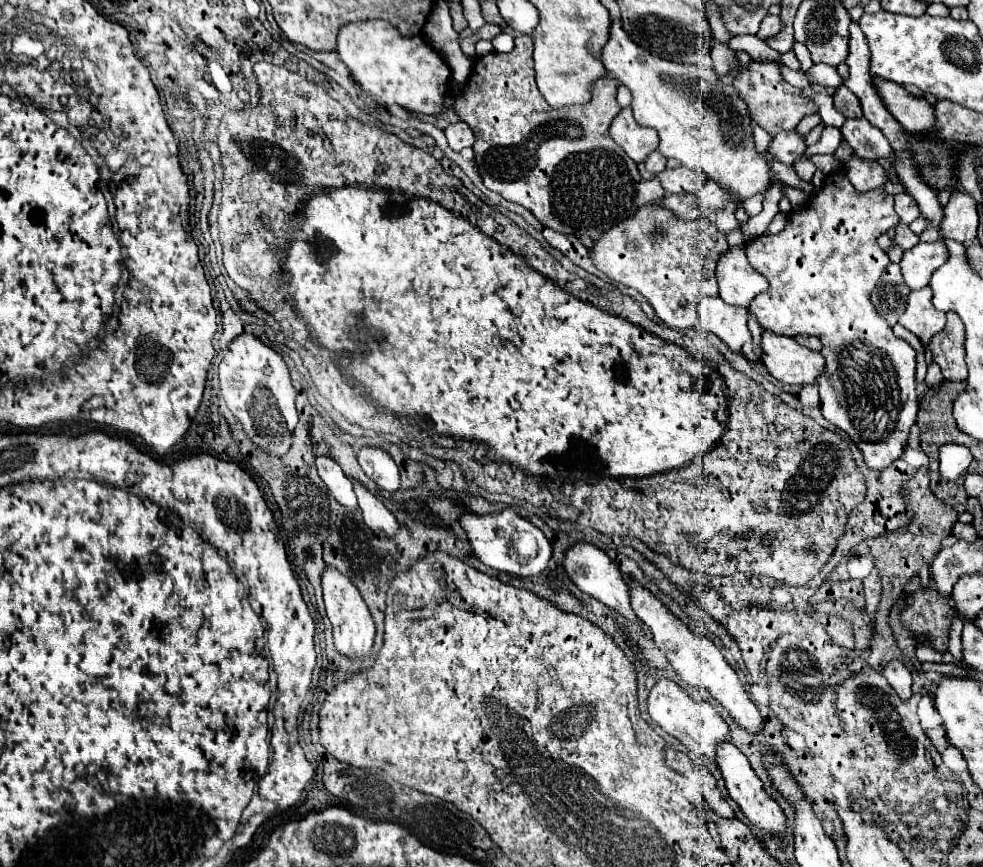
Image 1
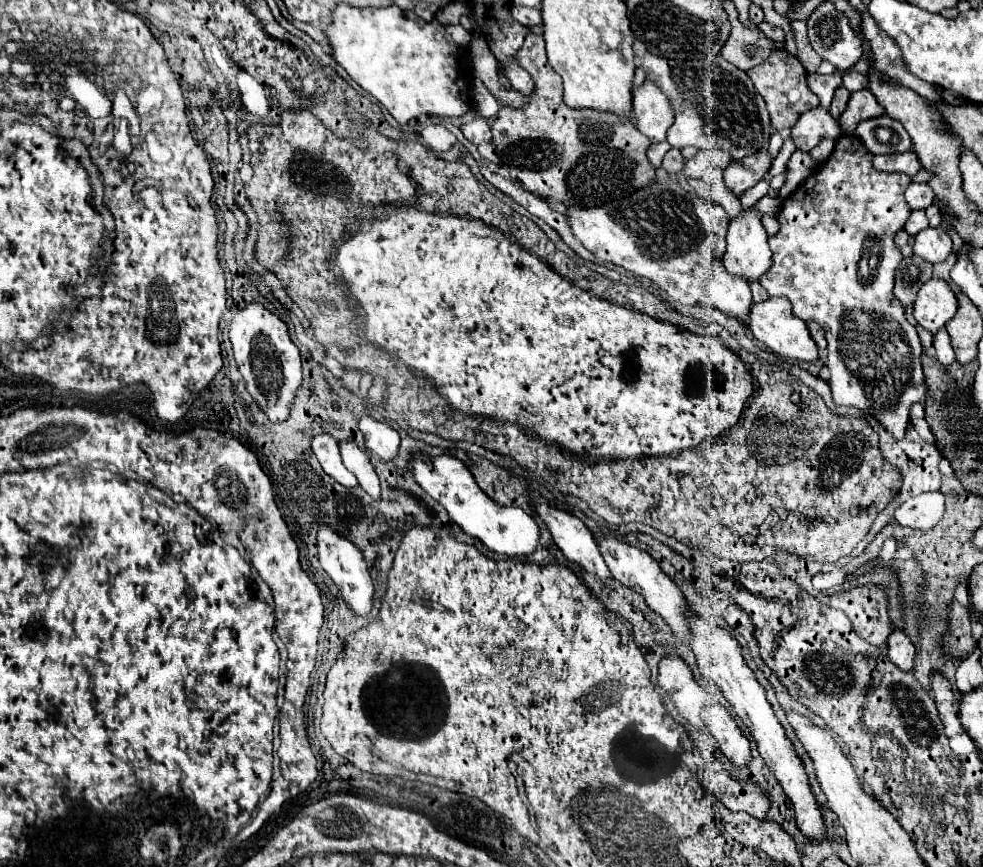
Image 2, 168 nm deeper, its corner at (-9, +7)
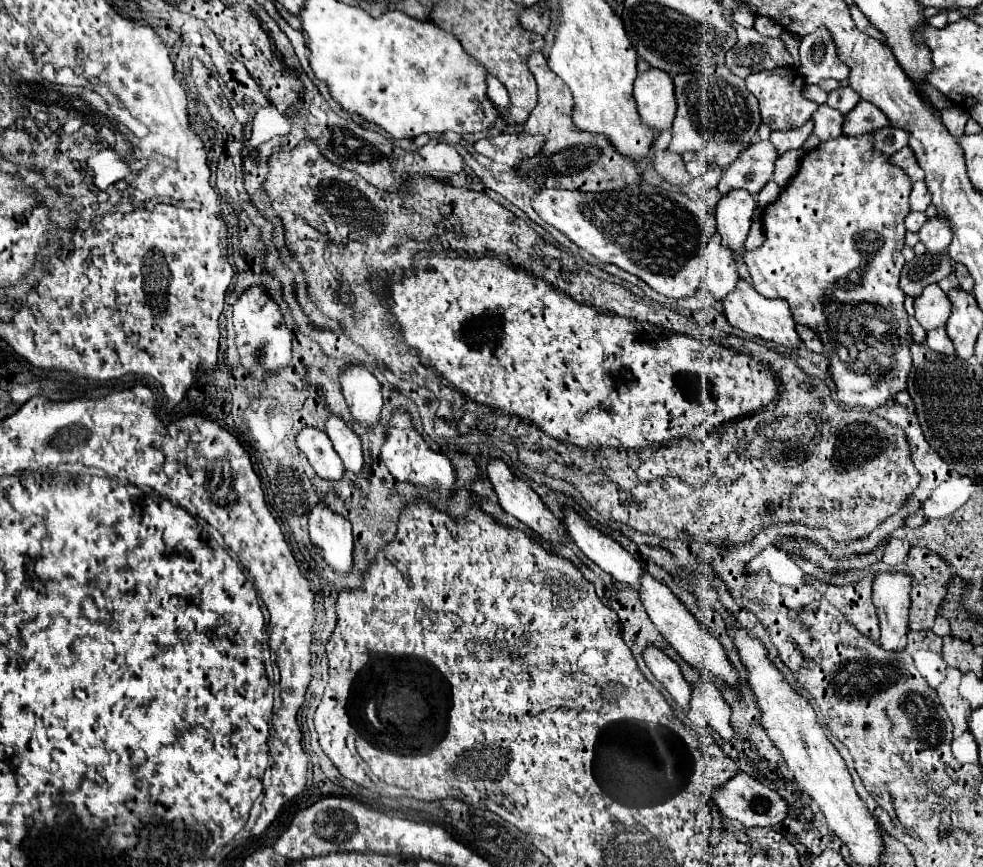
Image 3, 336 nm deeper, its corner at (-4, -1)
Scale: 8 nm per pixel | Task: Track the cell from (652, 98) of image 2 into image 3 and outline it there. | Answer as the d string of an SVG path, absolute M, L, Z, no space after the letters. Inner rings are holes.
M650 67L646 73L638 73L634 83L634 97L642 121L658 131L672 127L676 113L676 97L672 77Z

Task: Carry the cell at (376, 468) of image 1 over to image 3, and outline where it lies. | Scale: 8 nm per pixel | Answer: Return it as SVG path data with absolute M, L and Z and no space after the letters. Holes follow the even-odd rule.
M346 363L340 373L342 395L354 415L354 419L364 429L374 429L382 409L380 383L366 365Z

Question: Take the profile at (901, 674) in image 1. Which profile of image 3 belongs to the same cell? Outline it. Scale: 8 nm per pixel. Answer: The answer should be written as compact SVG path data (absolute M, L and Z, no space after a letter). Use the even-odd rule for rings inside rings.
M906 571L874 573L872 603L880 619L880 645L886 651L902 651L906 647L912 581Z

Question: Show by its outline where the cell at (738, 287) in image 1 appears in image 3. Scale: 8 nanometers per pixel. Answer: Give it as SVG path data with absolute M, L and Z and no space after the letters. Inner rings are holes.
M732 189L722 195L716 205L716 229L722 243L730 247L732 253L744 253L744 241L750 231L754 207L756 199L746 189Z

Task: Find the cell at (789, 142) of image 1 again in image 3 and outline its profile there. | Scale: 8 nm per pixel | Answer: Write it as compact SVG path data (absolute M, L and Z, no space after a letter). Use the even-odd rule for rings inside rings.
M820 105L812 117L816 121L812 135L816 135L820 141L828 141L828 139L842 135L844 113L840 113L838 109L832 109L828 105Z

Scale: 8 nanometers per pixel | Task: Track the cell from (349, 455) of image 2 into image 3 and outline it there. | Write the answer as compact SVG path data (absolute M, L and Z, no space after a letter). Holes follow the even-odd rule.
M328 415L326 433L334 443L334 449L340 455L344 467L352 473L360 473L362 471L360 437L350 429L350 425L346 425L346 421L340 415Z

